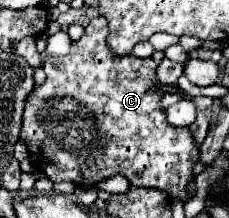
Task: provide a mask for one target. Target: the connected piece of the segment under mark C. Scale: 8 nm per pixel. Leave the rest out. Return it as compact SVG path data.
M94 17L88 27L86 27L86 33L72 43L72 49L68 55L64 57L58 57L58 55L48 55L46 61L44 61L44 73L46 73L46 81L42 85L34 85L32 93L28 93L28 101L24 105L24 113L22 113L22 129L20 129L20 141L26 143L28 147L28 153L30 153L30 161L32 165L46 173L46 177L52 181L52 183L58 183L58 181L70 181L78 187L92 187L92 185L98 185L100 181L112 177L112 175L126 175L130 179L130 183L134 187L148 187L148 189L158 189L158 191L164 191L168 193L170 197L174 199L182 199L182 201L188 201L190 195L186 193L186 185L192 177L192 167L194 163L198 161L200 157L200 151L198 147L194 145L194 139L192 139L192 133L188 127L174 127L166 121L166 113L160 105L162 101L162 95L164 91L160 91L160 81L156 77L156 63L152 59L140 59L140 57L126 57L124 61L112 61L112 57L108 57L108 45L106 45L106 35L108 35L108 25L104 21L104 17Z

